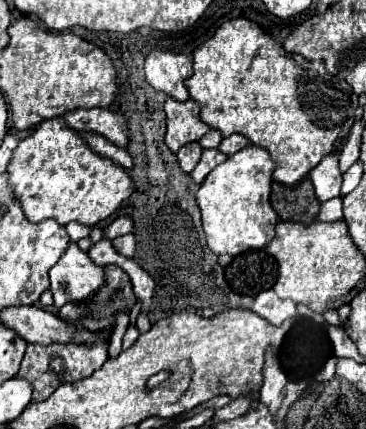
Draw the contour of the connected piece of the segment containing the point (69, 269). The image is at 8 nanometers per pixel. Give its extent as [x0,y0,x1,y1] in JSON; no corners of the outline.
[50,243,104,309]

